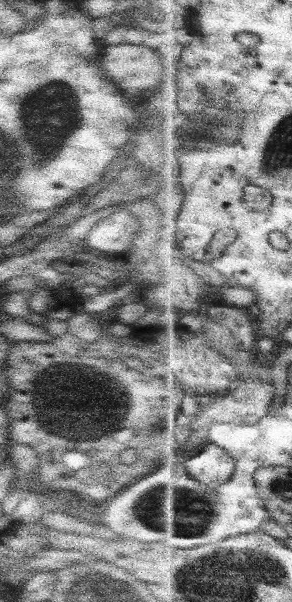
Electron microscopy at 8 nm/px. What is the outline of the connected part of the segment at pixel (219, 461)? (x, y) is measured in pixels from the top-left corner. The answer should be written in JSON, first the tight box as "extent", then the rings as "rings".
{"extent":[186,443,235,490],"rings":[[[208,443],[203,448],[205,452],[193,460],[186,460],[188,471],[207,488],[217,490],[225,482],[229,482],[235,474],[235,459],[222,446]]]}

